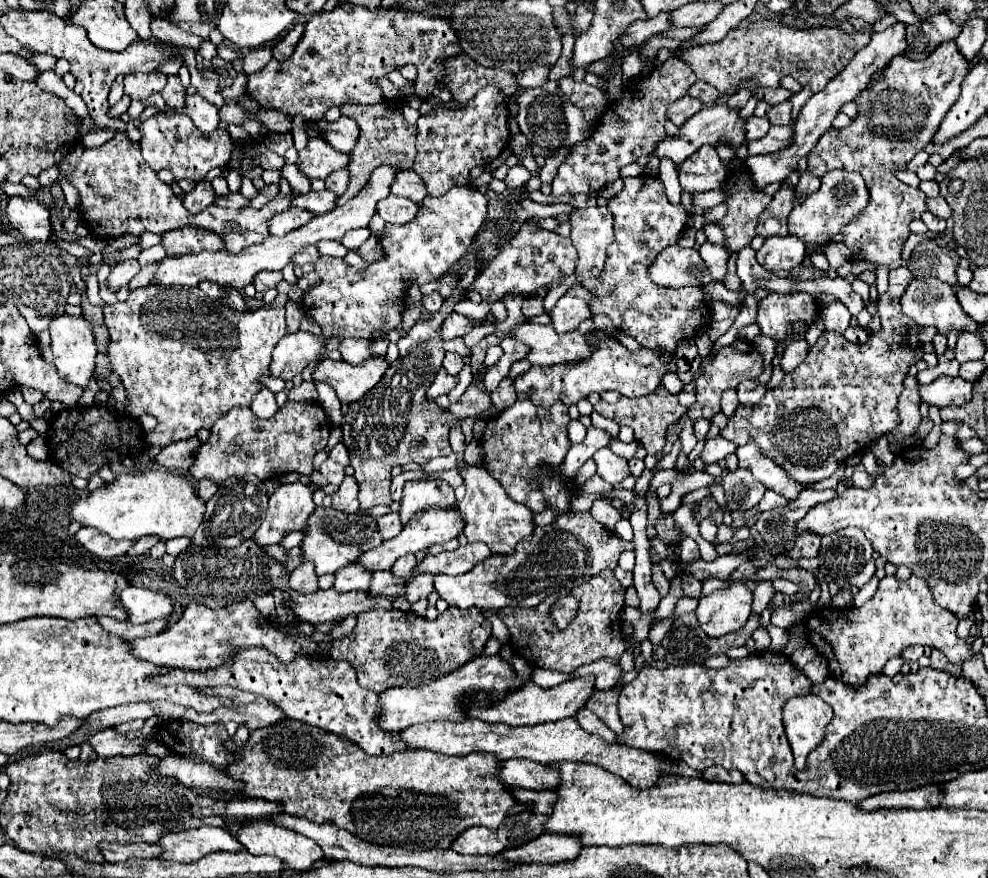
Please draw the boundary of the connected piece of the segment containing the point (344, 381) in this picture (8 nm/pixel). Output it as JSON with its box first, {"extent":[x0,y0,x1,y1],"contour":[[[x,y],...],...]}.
{"extent":[313,356,387,404],"contour":[[[373,356],[373,360],[365,360],[365,364],[359,366],[345,360],[335,362],[325,358],[313,370],[313,382],[327,382],[337,392],[341,402],[351,404],[365,396],[377,384],[377,380],[381,380],[387,368],[385,358],[381,356]]]}

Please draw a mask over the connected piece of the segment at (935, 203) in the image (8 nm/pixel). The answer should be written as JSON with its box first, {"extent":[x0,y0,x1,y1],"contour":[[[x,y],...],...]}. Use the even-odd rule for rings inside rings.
{"extent":[927,196,951,220],"contour":[[[943,196],[929,198],[927,208],[929,208],[929,212],[933,212],[937,218],[943,218],[943,220],[949,220],[949,218],[951,218],[951,206],[947,204],[947,200],[945,200]]]}

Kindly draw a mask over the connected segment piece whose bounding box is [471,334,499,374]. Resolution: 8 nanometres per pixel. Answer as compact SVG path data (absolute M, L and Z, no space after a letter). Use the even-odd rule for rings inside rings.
M495 334L485 336L477 346L473 346L473 350L471 350L471 368L473 368L473 374L477 374L481 370L481 362L485 360L487 346L491 346L491 344L499 344L499 336L495 336Z

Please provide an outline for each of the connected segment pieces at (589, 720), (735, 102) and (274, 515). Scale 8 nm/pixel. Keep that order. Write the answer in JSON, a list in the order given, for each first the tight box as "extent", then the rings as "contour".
[{"extent":[575,708,617,742],"contour":[[[581,708],[581,712],[577,712],[575,718],[577,718],[577,722],[581,724],[583,730],[587,730],[587,732],[591,732],[591,734],[597,734],[597,736],[603,736],[603,740],[607,740],[607,742],[617,742],[615,732],[609,730],[607,724],[605,724],[597,714],[593,714],[591,710]]]},{"extent":[727,86,751,109],"contour":[[[741,86],[733,95],[729,97],[727,105],[730,108],[742,109],[750,97],[751,91],[748,88]]]},{"extent":[253,482,315,546],"contour":[[[301,482],[283,484],[269,496],[269,508],[263,524],[253,534],[253,542],[259,546],[279,544],[285,534],[303,530],[309,514],[315,510],[309,486]]]}]

